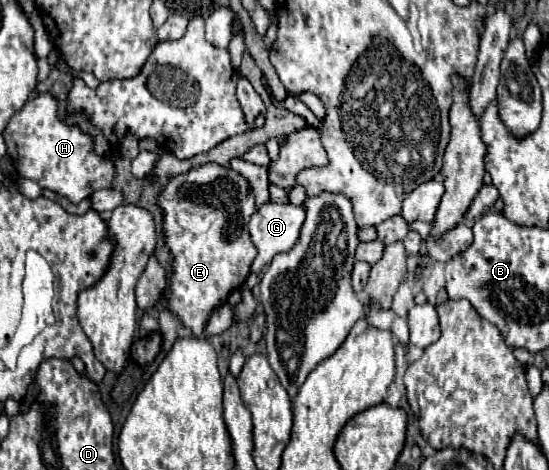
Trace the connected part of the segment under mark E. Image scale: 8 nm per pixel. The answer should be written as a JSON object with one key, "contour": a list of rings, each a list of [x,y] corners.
{"contour":[[[207,163],[171,177],[159,193],[157,205],[163,211],[165,247],[173,255],[169,287],[161,293],[157,307],[173,313],[183,327],[201,337],[211,313],[245,283],[257,255],[247,231],[249,219],[257,211],[253,193],[231,167]]]}

